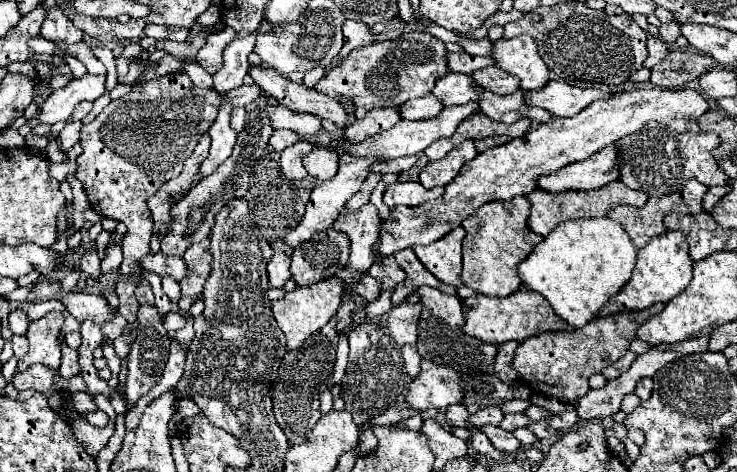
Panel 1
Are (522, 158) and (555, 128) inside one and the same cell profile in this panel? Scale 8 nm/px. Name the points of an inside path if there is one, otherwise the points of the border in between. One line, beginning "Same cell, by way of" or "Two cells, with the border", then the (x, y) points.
Same cell, by way of (541, 146)

